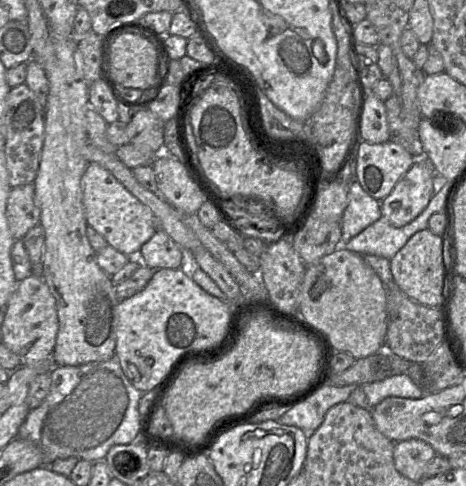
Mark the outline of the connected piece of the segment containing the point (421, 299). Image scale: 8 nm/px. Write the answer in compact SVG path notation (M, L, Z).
M428 228L416 232L407 243L390 259L394 282L408 297L428 307L442 309L445 265L443 262L443 236L435 235Z

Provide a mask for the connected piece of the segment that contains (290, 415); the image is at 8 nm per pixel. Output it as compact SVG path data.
M321 385L308 399L289 408L278 420L280 424L300 428L307 440L324 421L327 411L339 403L347 402L359 385Z

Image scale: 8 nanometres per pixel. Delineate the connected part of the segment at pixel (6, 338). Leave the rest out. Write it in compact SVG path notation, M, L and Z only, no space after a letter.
M32 273L19 281L4 308L2 343L19 356L22 365L33 365L51 357L58 328L56 300L43 276Z

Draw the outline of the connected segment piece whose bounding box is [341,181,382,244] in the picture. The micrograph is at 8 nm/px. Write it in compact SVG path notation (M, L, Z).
M358 181L351 182L348 204L341 220L342 240L347 244L381 216L380 202L367 194Z

